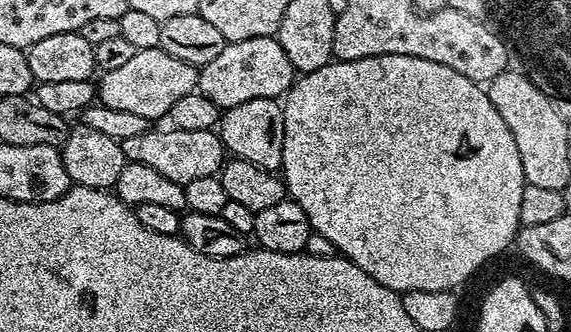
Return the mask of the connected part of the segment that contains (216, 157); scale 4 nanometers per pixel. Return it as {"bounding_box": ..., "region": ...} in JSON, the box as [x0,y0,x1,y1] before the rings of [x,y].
{"bounding_box":[120,125,227,184],"region":[[[172,125],[166,126],[166,131],[150,129],[139,133],[136,137],[120,140],[123,153],[128,162],[139,165],[151,165],[153,169],[163,173],[176,183],[187,184],[196,181],[198,177],[211,177],[218,174],[227,162],[225,142],[221,140],[216,130],[179,129]]]}

